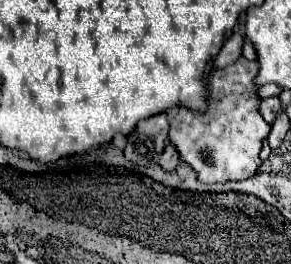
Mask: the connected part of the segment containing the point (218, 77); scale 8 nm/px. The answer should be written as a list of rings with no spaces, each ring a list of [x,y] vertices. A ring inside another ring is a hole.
[[[239,57],[229,67],[213,71],[207,77],[209,109],[205,113],[195,113],[187,107],[181,107],[171,119],[169,141],[177,147],[181,159],[195,169],[199,181],[205,183],[239,181],[257,173],[261,165],[259,151],[271,127],[263,121],[259,113],[261,99],[255,95],[257,91],[257,87],[253,85],[255,75],[257,63]]]

